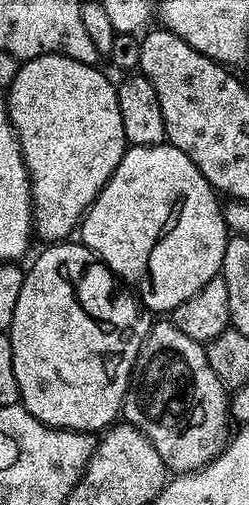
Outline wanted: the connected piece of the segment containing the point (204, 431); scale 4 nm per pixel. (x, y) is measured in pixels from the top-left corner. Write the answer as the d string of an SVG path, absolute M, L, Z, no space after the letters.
M170 321L154 323L150 332L142 335L130 383L126 386L126 398L122 401L121 414L125 422L139 427L150 438L164 465L174 473L197 471L213 462L228 439L228 389L220 381L220 377L212 373L205 346L192 341L192 337L187 337L185 333L180 333L180 329L176 329Z

